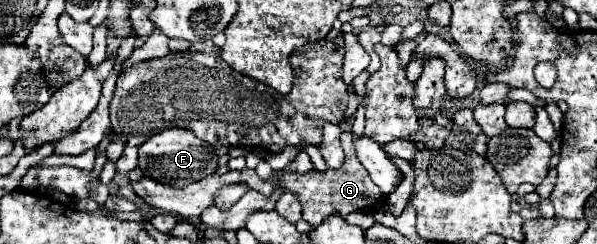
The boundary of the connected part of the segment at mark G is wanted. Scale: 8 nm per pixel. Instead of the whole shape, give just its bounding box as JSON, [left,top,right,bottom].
[281,155,385,227]

